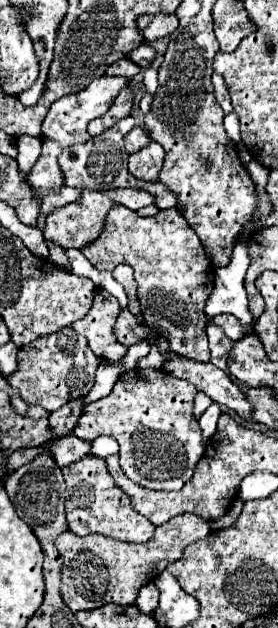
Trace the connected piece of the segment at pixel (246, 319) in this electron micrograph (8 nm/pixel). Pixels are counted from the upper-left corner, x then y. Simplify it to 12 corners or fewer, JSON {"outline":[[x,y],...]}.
{"outline":[[248,240],[234,246],[228,268],[216,270],[206,314],[232,314],[252,334],[244,290]]}

